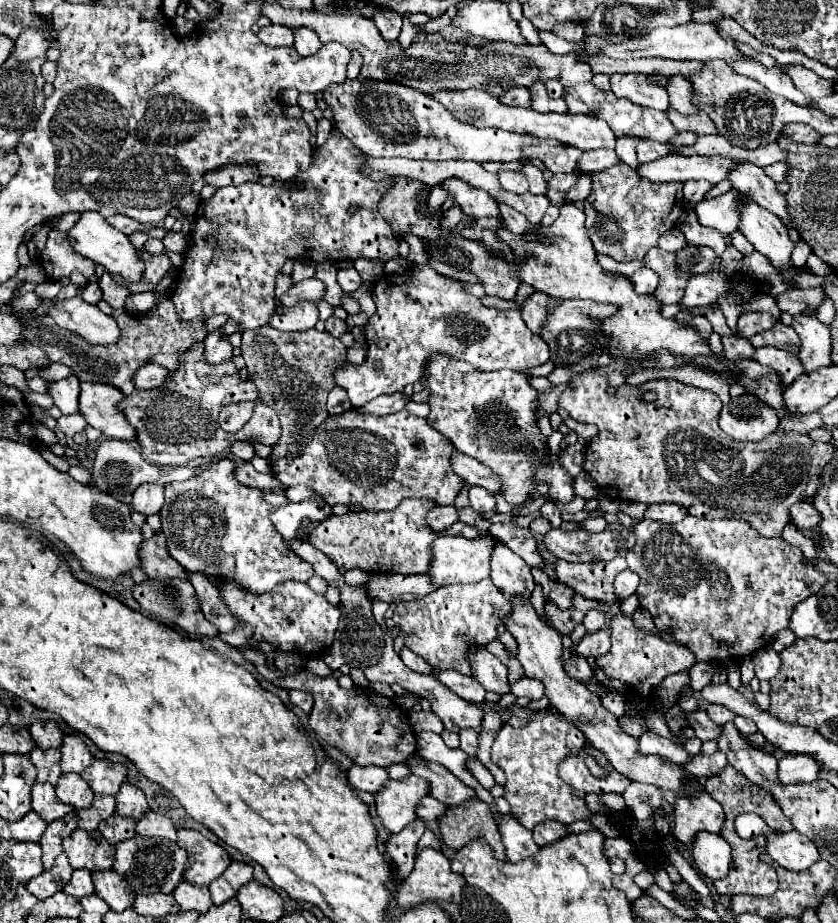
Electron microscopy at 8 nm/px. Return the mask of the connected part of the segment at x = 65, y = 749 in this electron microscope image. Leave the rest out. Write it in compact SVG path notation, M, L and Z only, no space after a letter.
M69 734L69 736L63 738L61 754L63 754L63 758L61 758L63 774L69 774L69 772L81 774L93 762L93 756L91 756L89 748L85 746L83 738L81 736L75 736L75 734Z

